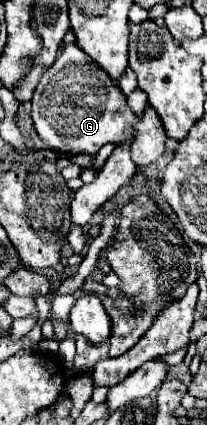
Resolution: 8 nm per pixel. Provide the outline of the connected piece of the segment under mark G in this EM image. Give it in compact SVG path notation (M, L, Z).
M63 44L59 48L57 60L37 84L31 104L35 130L53 150L95 154L107 142L121 144L133 134L135 142L131 146L131 154L137 166L147 166L165 152L167 136L163 134L157 112L147 108L139 120L127 106L125 94L115 88L115 82L107 76L107 72L103 72L89 56L85 56L77 44Z

